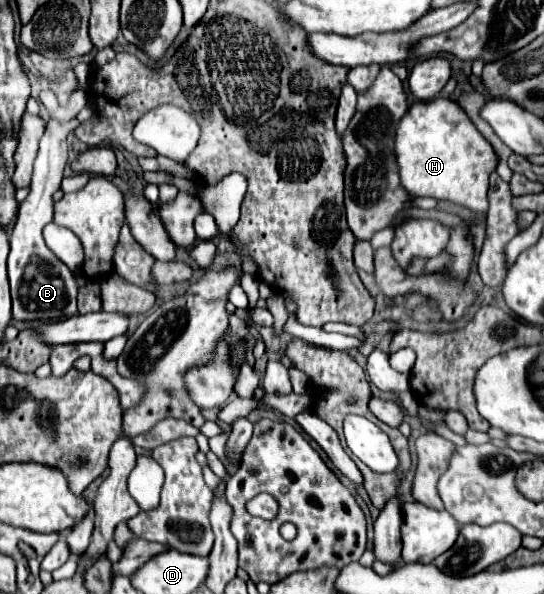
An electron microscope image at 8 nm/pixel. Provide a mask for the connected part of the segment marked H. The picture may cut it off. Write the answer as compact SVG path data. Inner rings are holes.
M435 97L431 101L415 101L407 115L401 119L395 135L395 155L401 175L401 185L409 195L415 197L435 197L453 201L459 205L465 205L471 211L487 211L487 187L489 187L489 175L497 169L499 157L493 149L493 145L477 131L469 115L465 113L459 103L447 99L447 97Z

